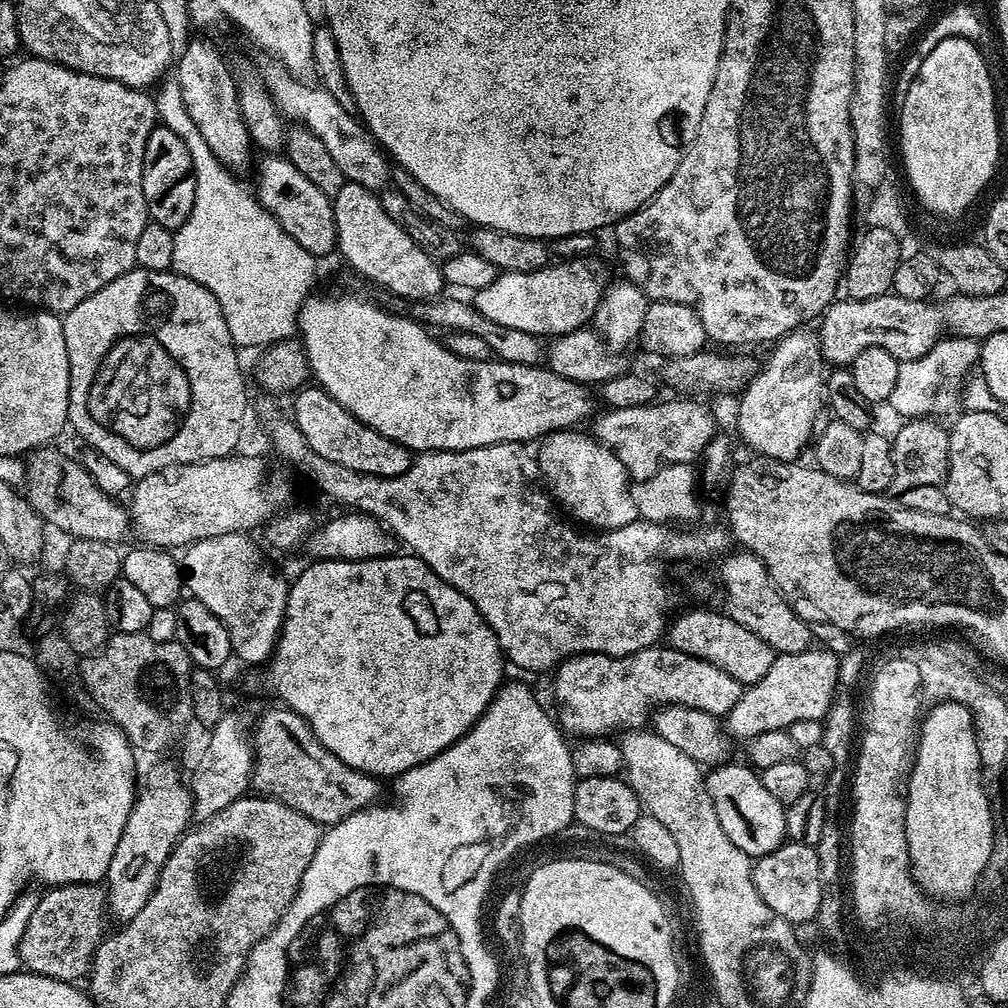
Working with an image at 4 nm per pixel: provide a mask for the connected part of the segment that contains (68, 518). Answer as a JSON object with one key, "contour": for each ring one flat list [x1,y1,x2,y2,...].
{"contour":[[56,446,34,448,27,453,28,469,22,472,23,491,45,524,58,526,78,540,94,538,120,542,124,535,129,535,130,514,125,505,123,508,120,502,98,490,79,459,72,457,71,460,66,453,52,447]]}

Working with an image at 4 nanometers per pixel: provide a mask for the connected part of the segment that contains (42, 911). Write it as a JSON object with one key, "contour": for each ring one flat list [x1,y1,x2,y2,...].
{"contour":[[99,883,58,884,39,897,20,942,20,962,38,976,80,982,89,975,96,947,105,935,108,897]]}

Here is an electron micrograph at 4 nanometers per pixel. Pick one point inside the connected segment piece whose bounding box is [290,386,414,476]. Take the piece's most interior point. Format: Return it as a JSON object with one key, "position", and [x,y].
{"position":[333,432]}

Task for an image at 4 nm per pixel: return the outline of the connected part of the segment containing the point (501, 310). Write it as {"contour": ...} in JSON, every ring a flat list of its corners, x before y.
{"contour":[[581,258,578,260,566,260,563,262,549,263,547,268,539,268,533,272,506,272,501,271,494,282,490,282,490,286,486,286,482,290,478,290,474,294,474,303,479,312,484,314,486,318,490,318,490,322,498,322,498,326,514,326,514,330,526,330,532,332,535,336,541,338,555,338,565,336,568,332,573,332,579,328,585,327,595,317,600,301,603,300,606,291,606,283,604,284,604,272,596,264,591,264,591,259]]}

